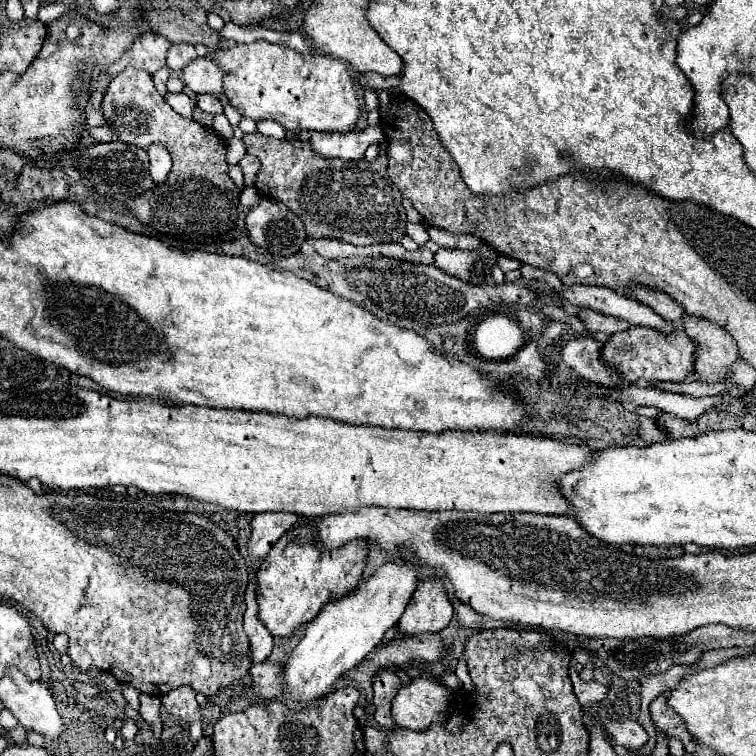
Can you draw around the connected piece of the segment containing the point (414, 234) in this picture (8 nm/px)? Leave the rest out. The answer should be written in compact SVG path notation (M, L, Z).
M418 222L418 224L408 224L406 226L406 234L418 244L418 246L424 246L428 242L428 226Z

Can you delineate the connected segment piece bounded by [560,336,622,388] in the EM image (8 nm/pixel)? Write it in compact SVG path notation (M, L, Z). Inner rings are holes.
M578 336L574 340L570 340L564 348L562 348L562 360L582 378L594 382L594 384L602 384L606 388L614 388L620 382L618 372L612 372L602 360L600 360L600 348L602 344L596 342L590 336Z

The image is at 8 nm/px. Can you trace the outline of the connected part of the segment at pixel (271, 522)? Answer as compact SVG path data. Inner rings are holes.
M262 512L252 520L252 536L248 542L250 554L254 558L264 558L274 542L288 532L294 524L298 524L298 514L294 512Z

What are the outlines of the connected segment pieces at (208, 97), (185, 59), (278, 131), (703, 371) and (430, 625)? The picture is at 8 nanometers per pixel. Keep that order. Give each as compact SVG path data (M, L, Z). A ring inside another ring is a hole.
M198 94L196 106L200 106L208 114L222 114L222 110L224 110L222 102L216 96L212 96L212 94Z
M186 42L172 44L172 48L168 50L168 68L180 72L188 62L206 54L210 54L210 50L204 44L186 44Z
M272 120L258 122L258 132L264 134L264 136L270 136L270 138L278 138L278 140L282 140L286 136L286 130L282 126L278 126L276 122L272 122Z
M684 314L684 332L696 342L696 364L694 372L698 380L718 382L730 372L732 364L740 360L734 338L722 328L708 320Z
M440 578L420 582L412 594L402 618L398 620L400 634L440 632L452 618L452 604Z

